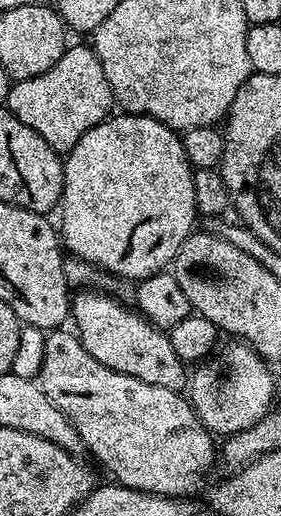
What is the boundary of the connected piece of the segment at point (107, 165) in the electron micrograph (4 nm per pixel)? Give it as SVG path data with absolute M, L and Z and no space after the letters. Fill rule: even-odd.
M115 113L103 120L103 122L93 125L73 145L73 149L66 152L63 159L63 198L61 200L61 212L63 211L63 227L61 223L61 243L72 256L84 259L87 263L96 263L110 275L118 277L120 280L138 281L157 274L168 265L174 264L175 254L181 249L181 245L193 234L196 226L197 212L195 210L195 198L193 197L193 177L195 171L187 159L187 154L183 148L182 138L171 128L164 125L148 115L133 115L130 113Z

